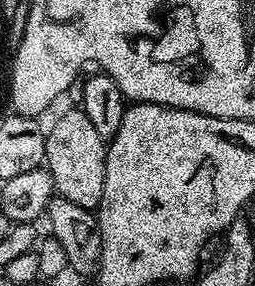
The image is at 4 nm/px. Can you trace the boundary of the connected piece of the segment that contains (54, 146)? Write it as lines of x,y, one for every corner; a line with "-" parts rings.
74,108
67,111
53,127
48,127
45,143
45,166
53,178
54,191
60,197
71,200
71,204
79,204
79,208
96,211
97,205
103,200
106,139
95,132
84,110

